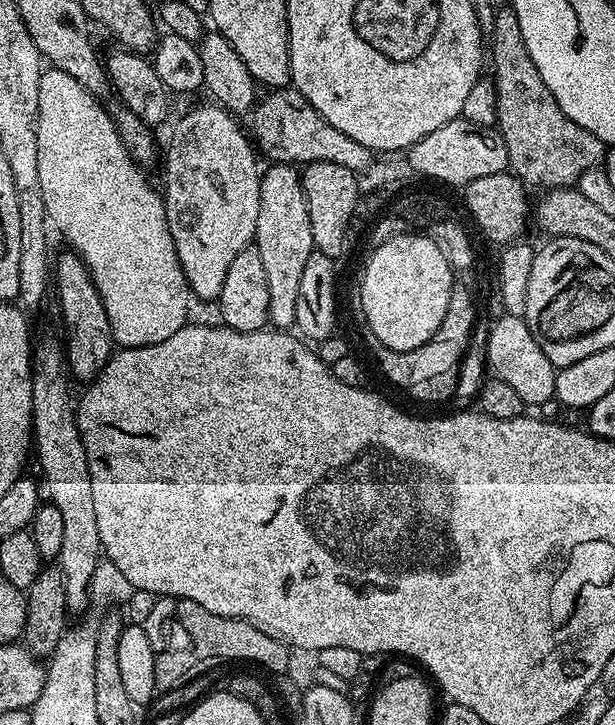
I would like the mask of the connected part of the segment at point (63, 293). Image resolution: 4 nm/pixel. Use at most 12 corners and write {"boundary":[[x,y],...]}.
{"boundary":[[55,257],[67,371],[91,382],[112,356],[106,306],[82,258]]}

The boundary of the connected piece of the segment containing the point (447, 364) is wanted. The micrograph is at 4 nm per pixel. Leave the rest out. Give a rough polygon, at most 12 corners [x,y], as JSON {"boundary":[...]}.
{"boundary":[[453,283],[442,326],[414,350],[373,339],[396,388],[436,404],[456,392],[472,340],[471,287]]}

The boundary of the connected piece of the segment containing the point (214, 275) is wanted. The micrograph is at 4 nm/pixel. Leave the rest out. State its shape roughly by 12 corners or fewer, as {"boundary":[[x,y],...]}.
{"boundary":[[215,102],[172,128],[164,209],[189,293],[256,239],[262,167]]}

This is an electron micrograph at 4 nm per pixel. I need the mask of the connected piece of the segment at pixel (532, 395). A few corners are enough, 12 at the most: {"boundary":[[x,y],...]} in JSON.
{"boundary":[[523,316],[488,332],[488,364],[526,406],[555,397],[557,369]]}

